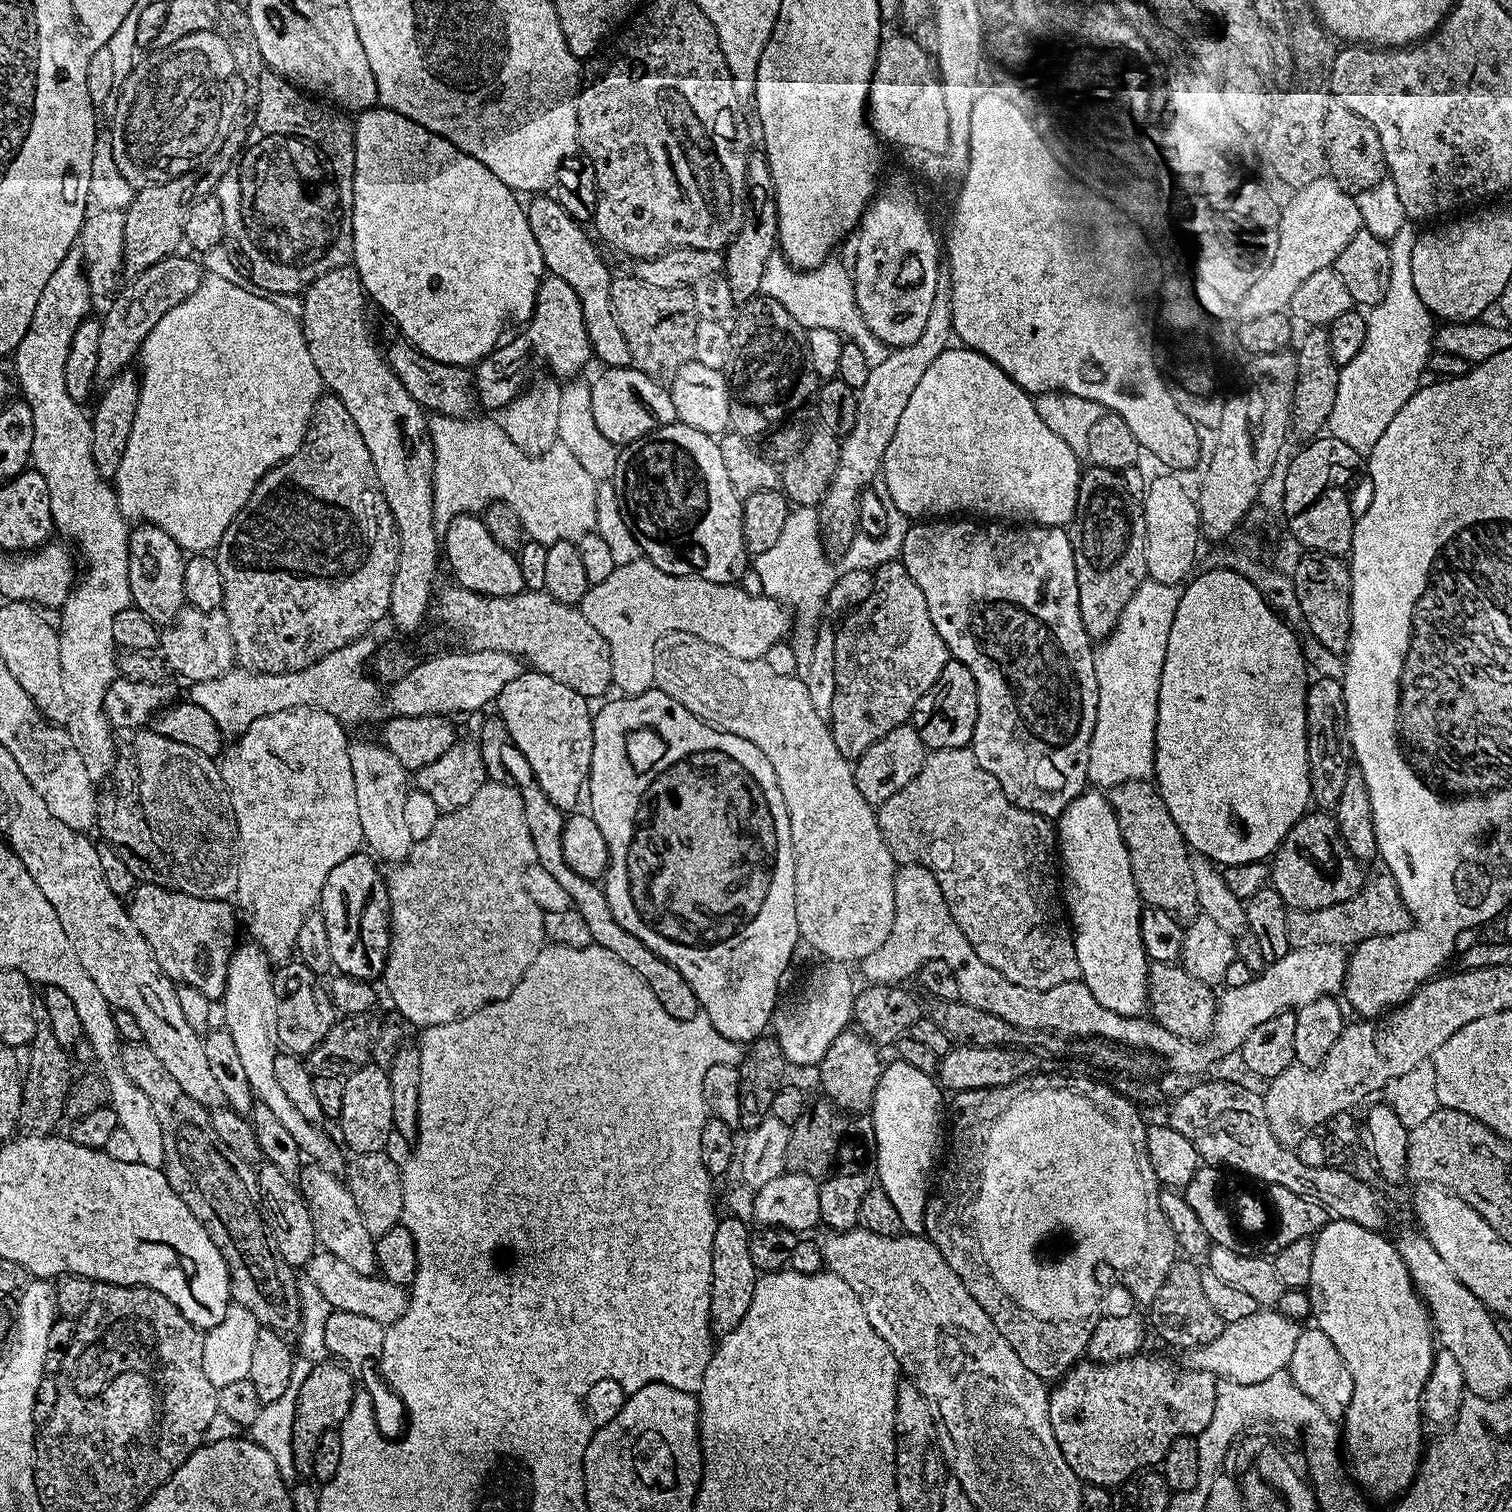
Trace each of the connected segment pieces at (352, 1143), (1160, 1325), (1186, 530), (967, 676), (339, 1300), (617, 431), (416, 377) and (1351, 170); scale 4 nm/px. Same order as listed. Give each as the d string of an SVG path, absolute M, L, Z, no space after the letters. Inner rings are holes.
M370 1062L345 1077L342 1110L338 1117L345 1144L353 1155L383 1151L392 1138L393 1106L391 1105L390 1080L387 1069Z
M1188 1258L1177 1259L1172 1269L1166 1275L1165 1284L1157 1294L1157 1298L1150 1305L1152 1311L1152 1320L1150 1316L1150 1324L1156 1327L1156 1332L1168 1344L1173 1344L1176 1348L1184 1348L1183 1350L1191 1350L1193 1348L1205 1348L1210 1342L1214 1342L1214 1338L1218 1338L1218 1334L1222 1334L1225 1322L1222 1318L1218 1318L1218 1314L1214 1314L1214 1310L1210 1307L1210 1302L1206 1302L1206 1294L1202 1291L1202 1271L1201 1265L1198 1266Z
M1164 475L1168 476L1156 476L1149 482L1142 499L1146 518L1146 566L1148 579L1180 586L1193 575L1192 567L1196 564L1196 547L1202 541L1200 511L1193 493L1188 493L1175 480L1175 475Z
M950 658L942 674L938 674L934 686L930 686L930 690L926 690L926 694L922 694L917 702L910 723L918 730L918 738L922 738L925 749L937 752L969 747L977 722L978 690L974 674L970 674L970 670L962 666L962 662Z
M317 1251L315 1256L308 1259L307 1272L307 1283L318 1286L319 1292L335 1311L363 1314L366 1318L374 1318L374 1322L387 1326L398 1322L398 1318L402 1318L402 1314L406 1314L408 1309L410 1292L405 1285L395 1284L376 1274L373 1276L358 1274L353 1267L330 1252Z
M634 366L607 368L591 381L591 410L594 422L608 441L616 446L635 443L662 425L675 423L671 391L642 374Z
M399 342L386 348L386 359L390 370L406 386L406 394L414 398L420 407L438 416L467 417L474 408L474 386L467 367L459 364L443 364L422 354L412 344Z
M1339 102L1329 106L1326 118L1322 122L1322 138L1327 175L1343 192L1355 194L1362 190L1370 190L1386 179L1388 167L1382 154L1382 142L1374 126L1370 126L1366 118L1354 114L1354 110Z

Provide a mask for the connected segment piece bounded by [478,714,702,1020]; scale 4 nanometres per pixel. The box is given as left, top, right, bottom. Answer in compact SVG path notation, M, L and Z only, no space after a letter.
M492 714L480 724L480 737L478 737L482 762L488 771L488 780L498 784L511 784L518 786L522 798L522 810L526 810L526 826L530 829L530 842L534 842L534 854L536 863L547 870L549 874L558 881L558 886L566 890L572 899L572 907L582 919L586 921L586 927L590 929L592 943L597 948L610 950L614 958L626 962L630 970L634 970L654 990L654 998L662 1002L662 1010L670 1014L670 1018L679 1020L692 1020L695 1016L701 1015L702 1009L698 1002L698 994L682 978L682 974L670 962L666 962L654 950L647 948L642 941L634 938L620 925L618 918L614 918L614 910L610 910L610 902L606 898L603 887L595 880L578 878L570 866L566 866L566 857L562 854L562 832L564 830L565 813L546 794L542 794L542 786L534 778L530 770L530 762L526 762L526 754L518 750L514 738L510 738L510 730L506 730L506 722L501 720L499 715Z

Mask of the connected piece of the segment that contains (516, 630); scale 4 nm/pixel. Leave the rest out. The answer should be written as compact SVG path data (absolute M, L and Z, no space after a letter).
M451 587L446 589L441 596L439 593L438 602L440 598L441 616L439 619L444 627L458 635L459 642L461 640L464 643L461 645L467 651L498 650L511 656L521 657L527 663L529 660L532 663L529 665L535 671L562 682L562 686L570 686L570 690L574 690L586 698L600 696L607 688L613 687L614 666L610 658L610 646L606 642L606 638L602 638L602 634L598 634L598 630L594 630L594 626L590 626L590 622L586 622L579 607L558 602L554 598L550 598L550 594L546 591L530 592L525 590L513 596L484 596L481 592L472 592L468 588Z

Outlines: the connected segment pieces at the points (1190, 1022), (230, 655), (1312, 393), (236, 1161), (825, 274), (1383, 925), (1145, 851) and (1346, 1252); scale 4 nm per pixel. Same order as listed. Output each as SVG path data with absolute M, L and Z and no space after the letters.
M1149 963L1148 1008L1151 1019L1183 1040L1198 1042L1209 1035L1212 1019L1216 1016L1217 1002L1212 992L1209 985L1198 982L1198 978L1186 974L1186 970L1176 964Z
M191 606L185 607L176 617L174 626L160 632L159 651L164 663L173 673L185 676L188 682L201 684L207 680L217 680L227 672L233 671L236 664L234 642L230 638L230 626L222 610L203 612Z
M1309 327L1308 333L1294 348L1296 357L1296 385L1292 395L1291 427L1304 438L1316 438L1325 431L1330 410L1334 410L1334 398L1338 398L1338 378L1341 367L1330 356L1327 327Z
M128 1042L120 1049L120 1064L124 1073L150 1098L150 1106L154 1106L154 1115L158 1118L158 1126L162 1126L162 1138L166 1158L164 1159L164 1177L170 1182L174 1194L186 1202L190 1214L198 1218L198 1222L210 1234L214 1246L222 1254L228 1267L228 1283L230 1296L235 1303L240 1304L259 1322L261 1328L269 1328L281 1334L295 1333L300 1327L300 1290L297 1273L278 1254L276 1239L272 1233L269 1221L266 1219L265 1209L262 1207L260 1187L256 1181L257 1169L247 1164L234 1151L218 1138L212 1125L209 1109L194 1102L174 1078L170 1078L170 1070L158 1062L158 1054L150 1050L143 1042Z
M773 254L770 262L766 262L766 270L762 274L760 292L765 296L782 302L782 306L791 308L794 318L803 324L805 329L826 326L839 332L851 343L857 344L870 365L882 362L887 358L890 348L876 337L852 309L856 306L854 280L840 264L825 262L818 268L797 270L784 259L783 255Z
M1380 870L1376 877L1369 879L1364 887L1358 890L1346 902L1334 906L1322 906L1322 910L1289 911L1286 922L1289 948L1306 946L1326 946L1327 944L1360 944L1363 940L1375 942L1382 936L1399 938L1413 927L1414 921L1408 907L1402 902L1398 886L1387 870Z
M1151 779L1135 780L1134 782L1122 782L1118 786L1107 789L1108 805L1114 810L1118 818L1118 830L1122 834L1122 842L1128 848L1130 858L1130 870L1134 874L1136 892L1141 901L1149 908L1166 910L1176 920L1187 922L1195 920L1200 912L1198 902L1198 890L1194 890L1194 870L1190 870L1190 851L1182 830L1178 830L1178 822L1170 814L1166 802L1160 796L1160 789Z
M1337 1218L1329 1219L1314 1237L1314 1262L1310 1262L1310 1282L1306 1291L1308 1297L1312 1299L1311 1315L1314 1317L1315 1327L1321 1328L1326 1334L1326 1338L1330 1338L1330 1342L1334 1342L1334 1346L1338 1346L1338 1354L1342 1354L1354 1382L1354 1394L1350 1398L1350 1406L1342 1416L1342 1444L1343 1447L1344 1444L1348 1447L1348 1456L1352 1459L1352 1472L1356 1475L1356 1480L1362 1487L1369 1488L1372 1492L1381 1492L1384 1496L1393 1495L1392 1497L1395 1497L1411 1486L1412 1479L1416 1476L1416 1469L1419 1468L1422 1459L1422 1444L1420 1448L1420 1424L1422 1425L1420 1395L1426 1386L1426 1378L1430 1374L1430 1366L1432 1365L1434 1329L1430 1313L1424 1307L1424 1301L1417 1294L1416 1287L1412 1285L1410 1274L1398 1254L1395 1243L1391 1239L1387 1240L1384 1236L1386 1235L1381 1234L1379 1231L1364 1229L1352 1221Z

